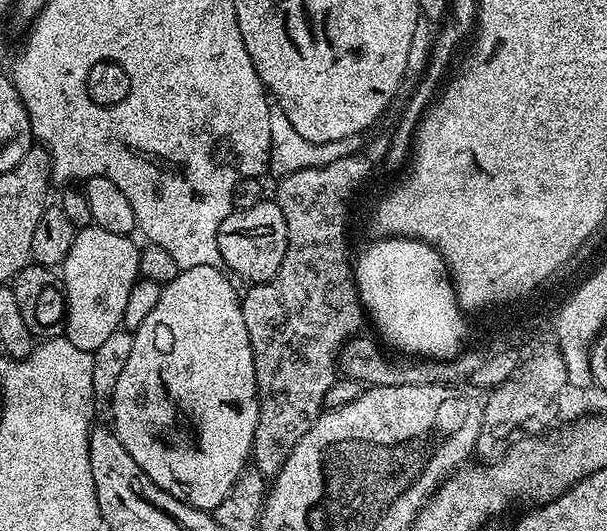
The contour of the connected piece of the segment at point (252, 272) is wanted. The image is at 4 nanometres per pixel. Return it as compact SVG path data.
M263 200L255 204L255 208L234 210L227 215L223 224L219 224L217 243L226 271L246 278L249 284L266 282L283 264L287 252L287 220L283 220L283 212L279 212L276 201Z

